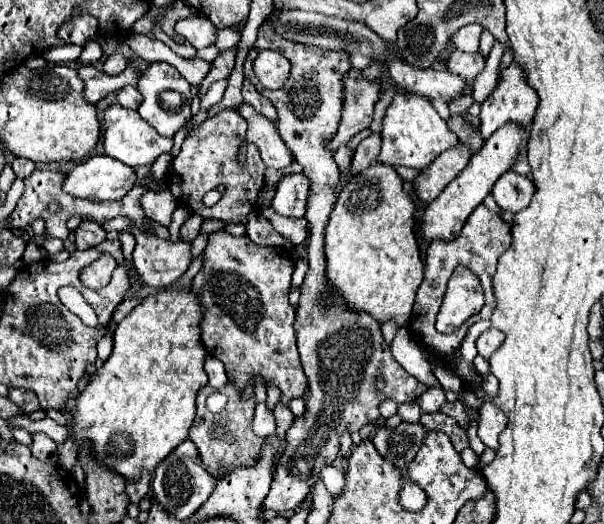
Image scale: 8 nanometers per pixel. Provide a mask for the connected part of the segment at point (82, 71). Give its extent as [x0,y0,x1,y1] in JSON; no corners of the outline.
[77,65,137,103]

